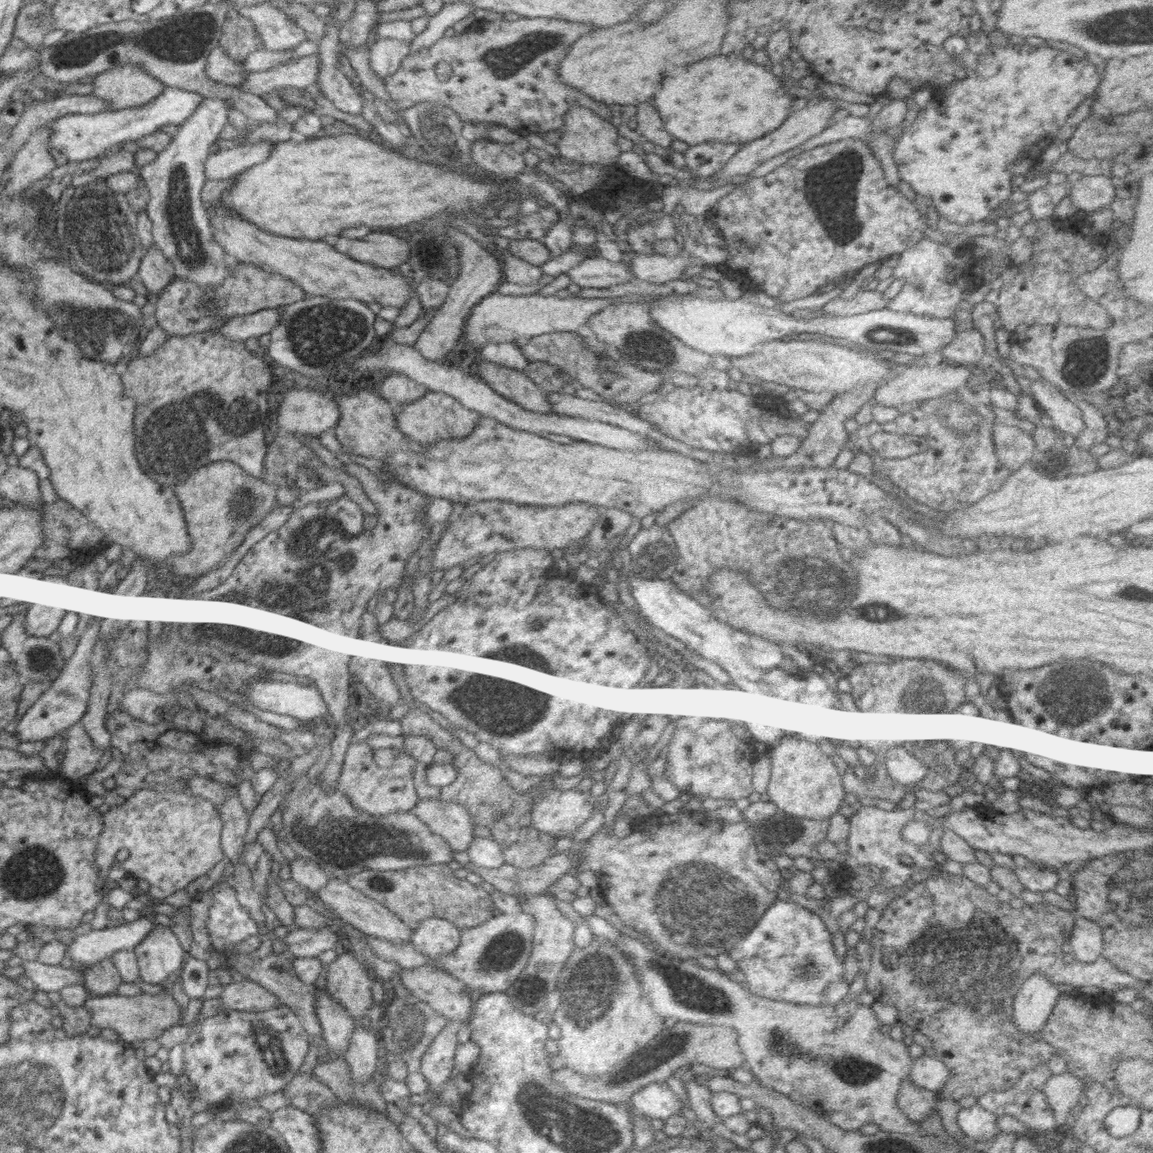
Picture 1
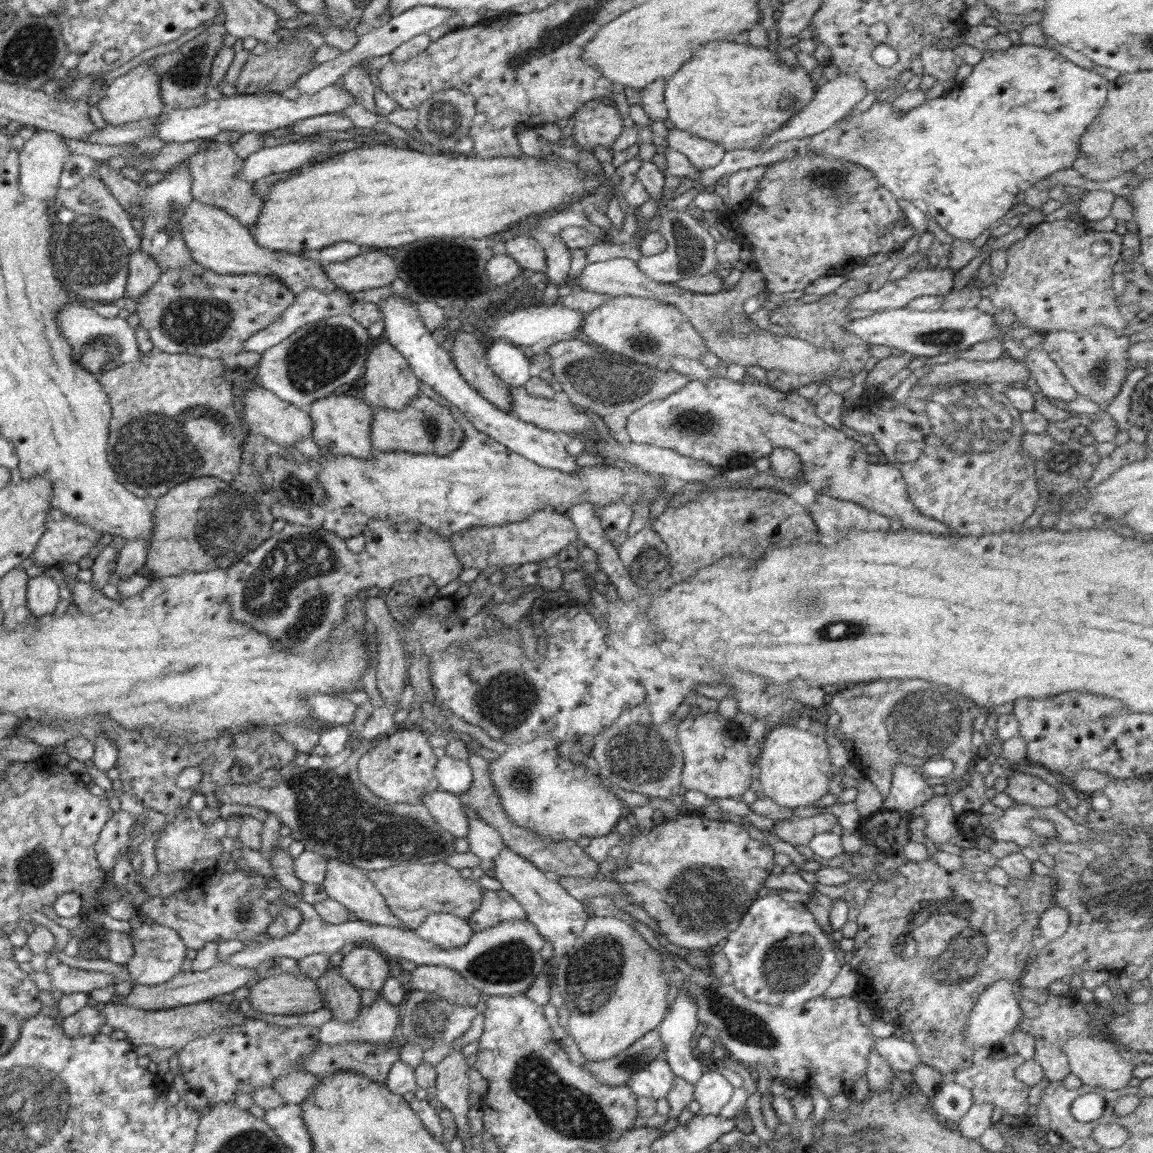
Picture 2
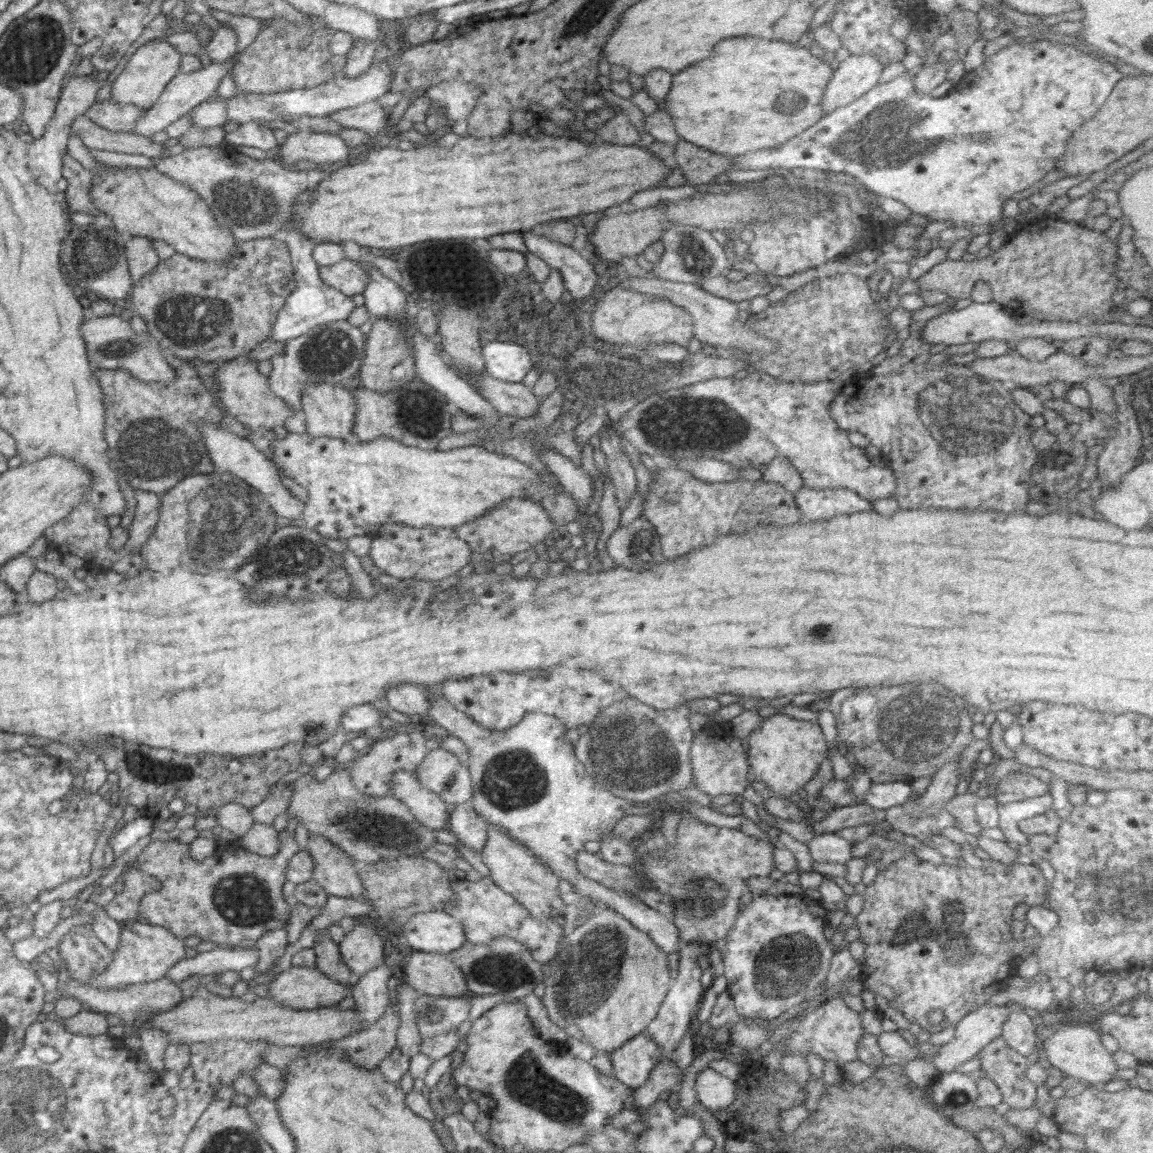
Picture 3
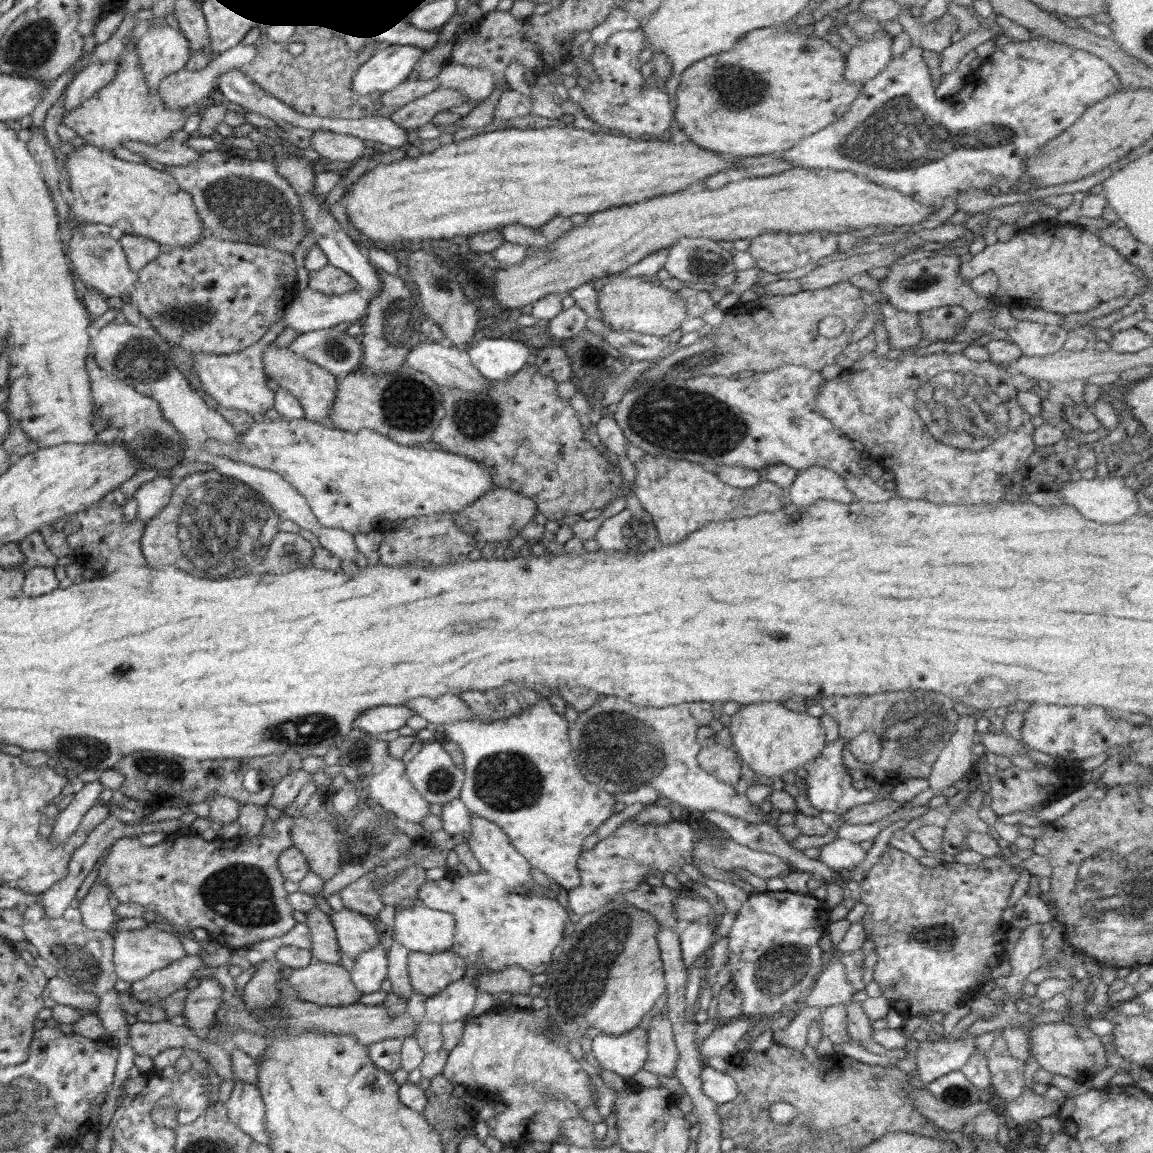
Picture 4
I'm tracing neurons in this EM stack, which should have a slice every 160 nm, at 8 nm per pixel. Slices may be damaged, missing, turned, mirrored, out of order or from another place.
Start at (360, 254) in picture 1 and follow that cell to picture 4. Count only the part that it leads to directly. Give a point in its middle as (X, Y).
(331, 281)

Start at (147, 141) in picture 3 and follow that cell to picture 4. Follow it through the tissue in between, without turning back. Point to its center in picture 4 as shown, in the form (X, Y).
(171, 153)

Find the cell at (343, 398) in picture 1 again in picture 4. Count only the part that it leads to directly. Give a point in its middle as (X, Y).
(315, 388)

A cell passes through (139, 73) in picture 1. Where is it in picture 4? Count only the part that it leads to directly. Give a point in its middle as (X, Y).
(161, 52)

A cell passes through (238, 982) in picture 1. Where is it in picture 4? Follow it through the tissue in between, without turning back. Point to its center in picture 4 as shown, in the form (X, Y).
(321, 984)

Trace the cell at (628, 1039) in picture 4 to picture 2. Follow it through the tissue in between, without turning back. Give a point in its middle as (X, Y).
(655, 1081)

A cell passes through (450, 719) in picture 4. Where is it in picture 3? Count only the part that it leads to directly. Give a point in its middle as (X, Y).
(406, 698)

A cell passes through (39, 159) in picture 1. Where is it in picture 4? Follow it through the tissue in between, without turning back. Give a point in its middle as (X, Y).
(94, 77)

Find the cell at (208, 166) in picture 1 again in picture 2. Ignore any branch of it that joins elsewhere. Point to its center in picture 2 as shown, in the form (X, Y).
(268, 161)

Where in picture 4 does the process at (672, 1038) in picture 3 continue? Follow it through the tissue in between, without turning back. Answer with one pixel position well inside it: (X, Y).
(697, 939)

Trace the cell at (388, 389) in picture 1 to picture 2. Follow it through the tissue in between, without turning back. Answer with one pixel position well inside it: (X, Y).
(390, 384)

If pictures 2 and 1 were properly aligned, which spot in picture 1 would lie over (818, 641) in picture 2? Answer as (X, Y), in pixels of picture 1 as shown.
(817, 623)

